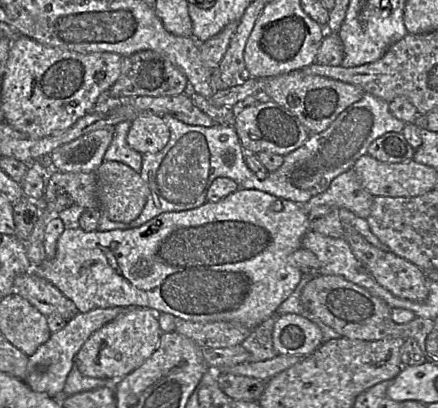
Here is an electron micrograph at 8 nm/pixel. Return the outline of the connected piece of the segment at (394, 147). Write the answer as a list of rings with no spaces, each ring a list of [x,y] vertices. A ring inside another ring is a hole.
[[[388,132],[374,140],[367,149],[367,155],[386,163],[402,163],[413,159],[415,149],[402,133]]]

